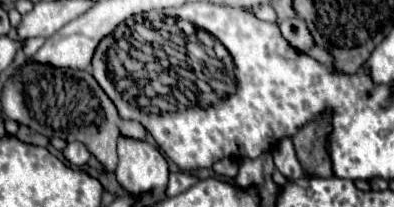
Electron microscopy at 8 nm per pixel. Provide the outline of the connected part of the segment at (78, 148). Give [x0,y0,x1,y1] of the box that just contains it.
[63,141,91,165]

